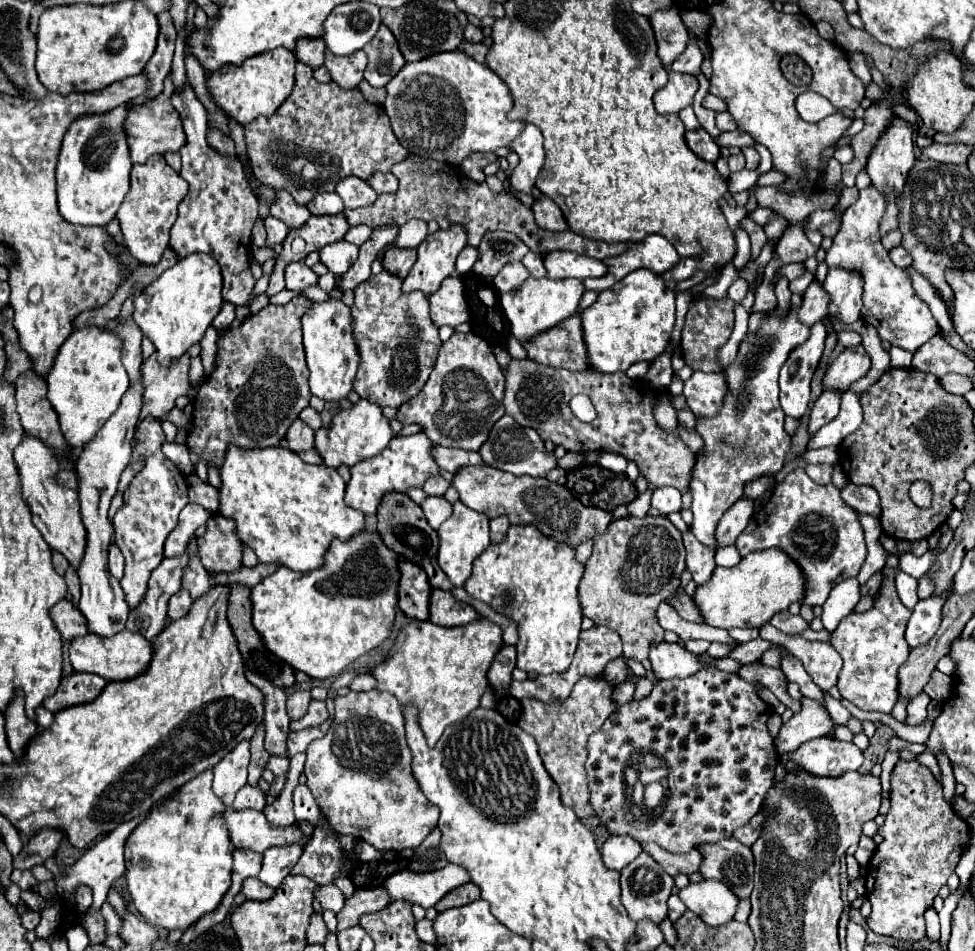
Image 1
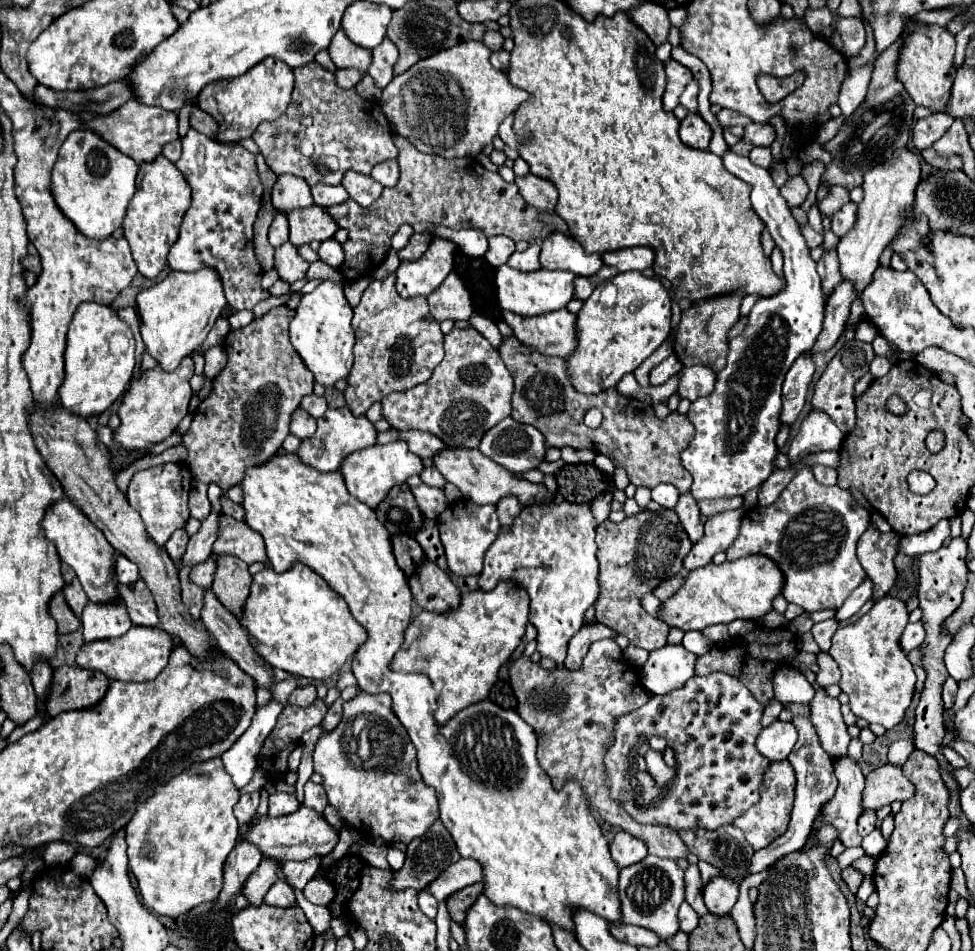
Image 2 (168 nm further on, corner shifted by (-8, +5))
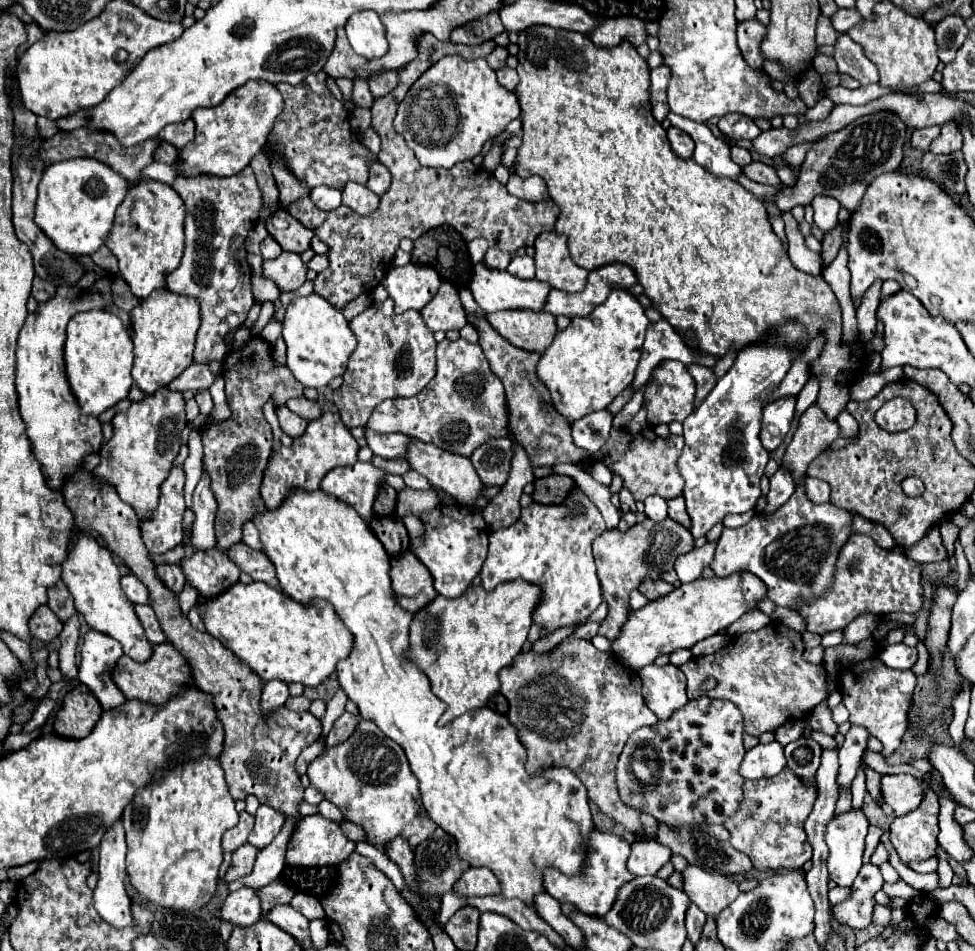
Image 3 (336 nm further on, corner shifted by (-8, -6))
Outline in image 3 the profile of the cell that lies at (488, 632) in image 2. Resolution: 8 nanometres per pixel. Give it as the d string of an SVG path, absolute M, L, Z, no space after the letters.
M524 579L500 583L494 591L484 591L482 585L470 585L460 597L434 597L428 605L418 609L410 625L410 649L408 659L412 659L430 679L432 693L440 697L448 709L440 717L440 723L446 725L454 717L460 717L466 711L484 707L486 701L498 691L498 671L510 667L514 657L522 651L522 645L528 637L532 625L532 613L542 597L542 587L526 583Z

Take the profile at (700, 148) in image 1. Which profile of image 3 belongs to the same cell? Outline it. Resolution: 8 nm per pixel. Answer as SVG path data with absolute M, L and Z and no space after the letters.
M670 127L670 129L668 129L668 141L670 141L672 151L674 151L678 157L682 157L682 159L690 159L690 157L692 157L694 143L692 143L692 139L690 139L682 129Z

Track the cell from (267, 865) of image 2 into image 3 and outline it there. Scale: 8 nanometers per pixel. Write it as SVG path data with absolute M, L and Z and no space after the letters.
M242 887L238 891L230 891L220 909L220 919L236 927L254 925L260 919L260 901L256 901L256 889Z

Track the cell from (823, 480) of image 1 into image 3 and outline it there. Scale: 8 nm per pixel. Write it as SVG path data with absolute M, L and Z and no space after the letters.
M806 477L804 487L806 487L806 495L808 495L808 499L810 499L812 503L828 503L828 501L830 501L828 483L816 481L816 479L812 479L812 477Z

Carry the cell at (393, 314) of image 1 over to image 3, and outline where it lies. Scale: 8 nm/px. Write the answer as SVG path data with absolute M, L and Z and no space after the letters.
M392 299L372 303L364 313L350 321L350 329L354 331L358 345L342 375L344 383L334 391L334 405L346 427L366 427L368 417L378 403L392 397L414 397L432 381L436 373L436 341L418 311L396 315Z

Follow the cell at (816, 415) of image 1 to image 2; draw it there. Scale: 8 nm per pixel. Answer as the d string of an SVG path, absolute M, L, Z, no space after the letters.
M814 410L804 418L798 436L794 436L788 456L792 464L796 464L802 456L810 452L822 452L822 450L840 450L844 440L842 430L834 424L834 420L822 412Z

